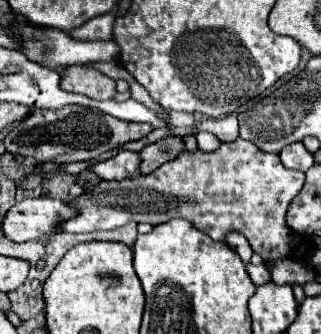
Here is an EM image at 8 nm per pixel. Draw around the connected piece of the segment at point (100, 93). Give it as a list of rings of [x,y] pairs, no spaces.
[[[68,66],[62,72],[60,86],[66,92],[86,94],[94,100],[110,100],[116,94],[116,82],[90,66]]]

